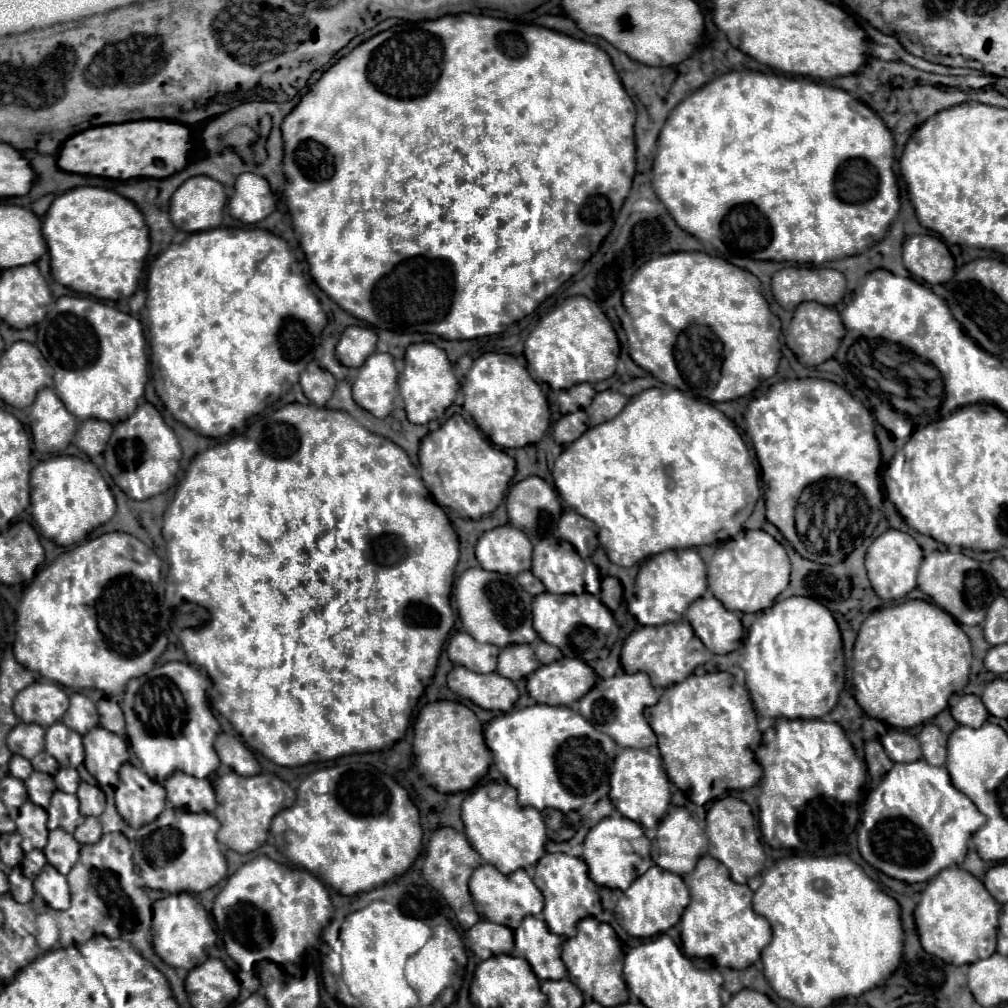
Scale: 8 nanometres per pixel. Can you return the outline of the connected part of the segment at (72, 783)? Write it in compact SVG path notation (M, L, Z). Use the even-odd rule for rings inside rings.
M60 768L58 774L54 776L54 782L58 786L58 790L62 792L68 792L68 794L76 794L78 790L78 784L80 784L80 776L76 772L76 768Z

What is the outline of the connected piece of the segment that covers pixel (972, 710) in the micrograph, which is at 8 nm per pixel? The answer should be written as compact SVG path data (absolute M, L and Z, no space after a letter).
M955 694L949 701L949 708L958 724L980 728L988 720L988 710L982 704L980 696L974 694Z

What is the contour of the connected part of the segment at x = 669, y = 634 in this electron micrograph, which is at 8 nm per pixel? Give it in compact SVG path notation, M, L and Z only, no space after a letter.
M680 620L662 626L641 626L626 638L620 660L624 672L646 672L656 688L668 688L686 680L694 672L694 668L708 662L710 656L712 654L706 650L702 640L696 638L692 626L686 620Z

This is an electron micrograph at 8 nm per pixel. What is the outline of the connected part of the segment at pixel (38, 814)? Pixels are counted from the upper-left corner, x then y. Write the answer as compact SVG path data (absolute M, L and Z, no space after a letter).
M30 800L20 808L20 816L16 818L16 826L18 826L18 834L22 836L22 850L24 852L46 846L46 838L48 838L46 820L48 820L46 810L40 806L34 806Z

